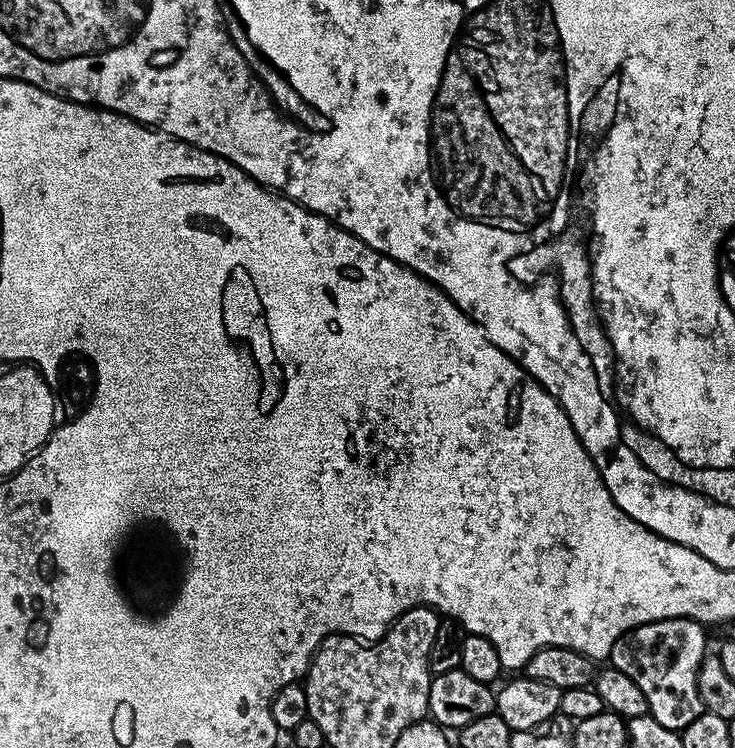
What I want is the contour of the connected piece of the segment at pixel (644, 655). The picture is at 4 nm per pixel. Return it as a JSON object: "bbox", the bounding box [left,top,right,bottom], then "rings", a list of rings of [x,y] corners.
{"bbox":[611,616,709,732],"rings":[[[687,616],[670,618],[632,628],[622,634],[622,638],[618,638],[618,642],[614,642],[612,647],[611,667],[622,670],[626,678],[631,678],[638,685],[638,690],[642,690],[648,703],[648,714],[659,725],[666,726],[667,730],[680,732],[705,711],[702,698],[698,694],[698,670],[702,666],[702,658],[709,651],[708,636],[704,632],[707,632],[705,625],[699,620],[689,620]]]}

